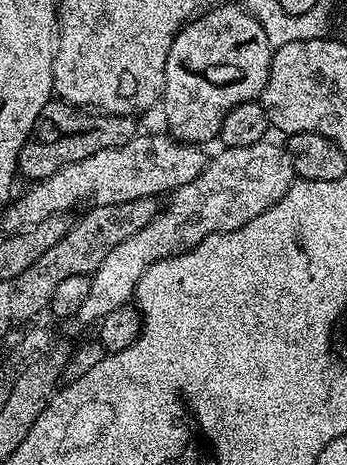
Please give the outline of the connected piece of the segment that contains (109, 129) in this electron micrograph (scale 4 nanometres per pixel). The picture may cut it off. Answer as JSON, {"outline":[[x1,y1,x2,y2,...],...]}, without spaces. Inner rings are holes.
{"outline":[[57,98,51,99,50,103,44,106,44,110,40,110,40,118,36,118,36,122,18,155,18,172,21,175,26,175,27,181,37,182,48,178,52,174,56,174,56,170,96,154,96,150,108,150,116,146,124,146,124,142,128,142,136,134,136,128,133,124,135,121,131,117,115,116,113,114,90,114,94,116,85,116,82,112,85,111,75,110,65,100]]}

